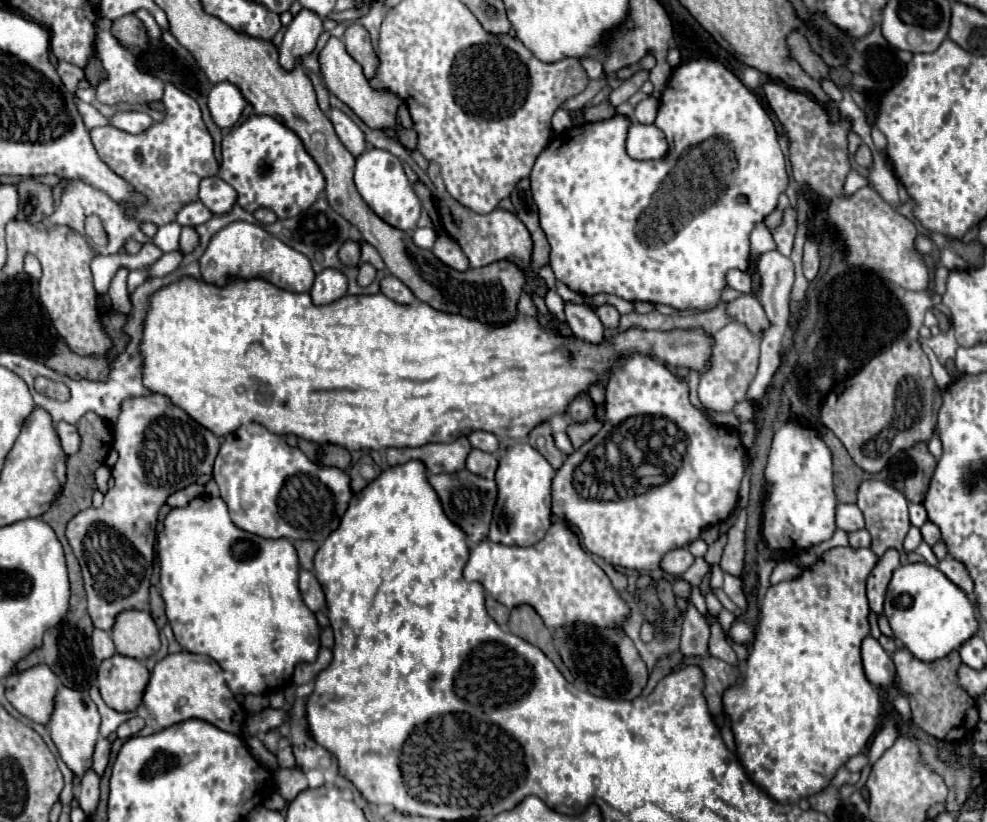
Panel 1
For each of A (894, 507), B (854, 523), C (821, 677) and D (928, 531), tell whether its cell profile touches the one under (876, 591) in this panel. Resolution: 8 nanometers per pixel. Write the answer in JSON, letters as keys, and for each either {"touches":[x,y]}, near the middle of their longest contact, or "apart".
{"A":{"touches":[890,548]},"B":"apart","C":{"touches":[865,584]},"D":"apart"}

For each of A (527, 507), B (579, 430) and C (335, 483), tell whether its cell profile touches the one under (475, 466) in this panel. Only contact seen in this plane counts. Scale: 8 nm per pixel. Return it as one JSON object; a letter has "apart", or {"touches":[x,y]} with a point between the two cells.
{"A":{"touches":[497,466]},"B":"apart","C":"apart"}

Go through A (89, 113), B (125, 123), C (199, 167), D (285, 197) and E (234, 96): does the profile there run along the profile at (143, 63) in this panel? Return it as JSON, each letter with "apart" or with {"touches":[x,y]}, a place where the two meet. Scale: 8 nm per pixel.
{"A":"apart","B":"apart","C":{"touches":[201,117]},"D":{"touches":[221,148]},"E":{"touches":[211,113]}}

